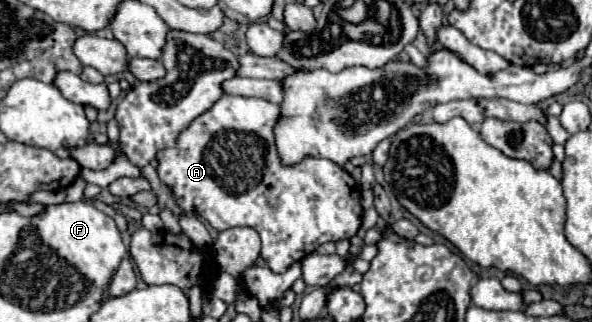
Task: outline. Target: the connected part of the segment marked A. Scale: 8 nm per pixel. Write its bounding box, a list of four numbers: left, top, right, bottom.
[157,94,363,272]

